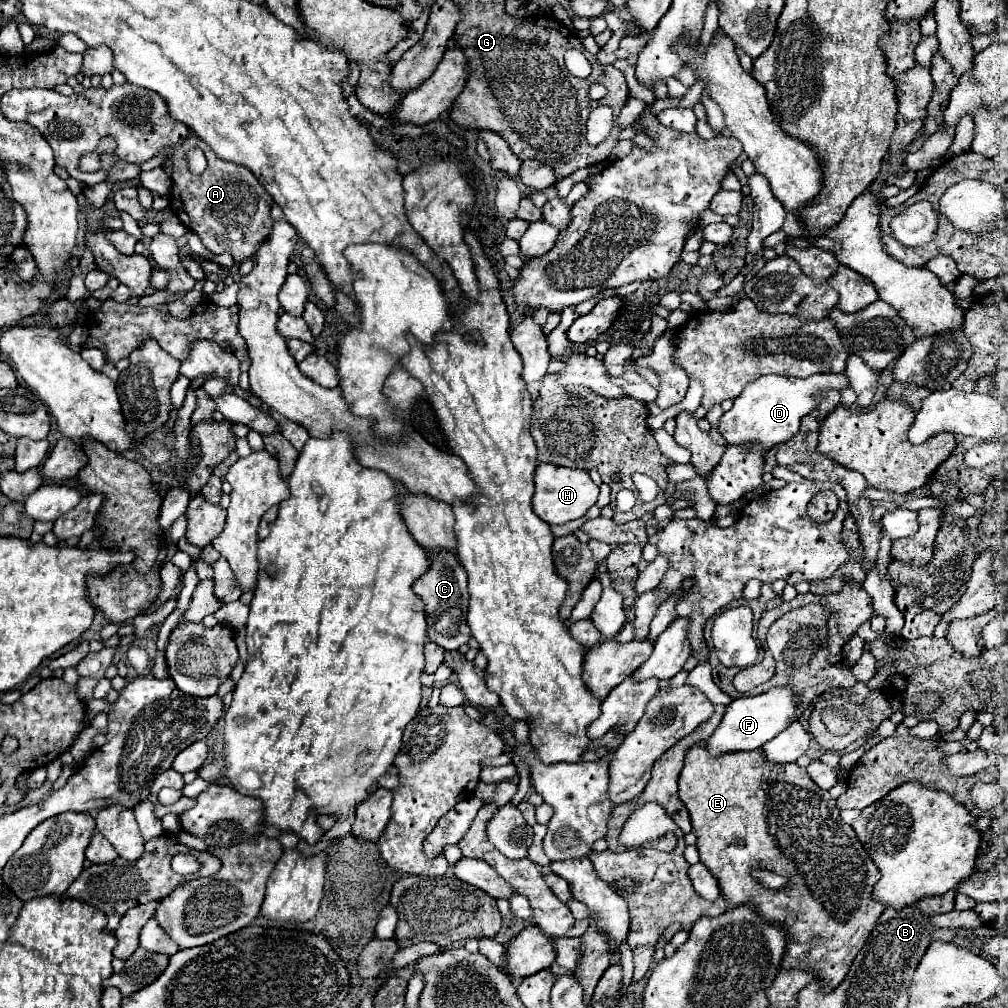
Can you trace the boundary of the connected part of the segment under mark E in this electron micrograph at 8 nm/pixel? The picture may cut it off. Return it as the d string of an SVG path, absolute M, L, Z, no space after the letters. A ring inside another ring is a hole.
M704 742L692 746L688 752L686 752L686 758L684 758L684 768L680 772L680 778L678 778L678 788L680 788L680 800L682 804L688 808L690 812L690 820L692 820L692 828L694 828L694 834L698 836L698 852L700 852L700 862L704 866L710 868L710 872L718 878L718 884L722 886L722 894L724 898L728 900L728 904L736 906L736 904L744 904L744 902L752 902L756 906L756 910L760 912L762 918L766 920L772 920L772 922L780 922L784 924L784 928L788 930L788 950L784 952L784 962L782 966L784 968L806 968L806 970L814 970L830 988L836 988L844 976L848 974L850 970L850 964L852 960L856 958L856 954L860 952L860 948L864 946L864 942L868 940L868 934L872 932L876 920L880 918L880 914L884 912L884 904L880 906L880 902L876 902L872 898L872 888L874 884L880 880L880 870L876 868L876 864L872 862L872 858L868 856L868 852L864 850L864 846L860 844L860 840L856 838L856 832L852 826L848 824L842 824L842 818L840 818L840 810L836 806L836 800L830 796L828 790L822 790L818 788L812 778L808 778L808 772L804 768L800 768L796 762L794 764L772 764L766 760L766 754L764 750L750 750L750 752L726 752L726 754L720 754L720 756L712 756L706 748ZM736 838L742 838L744 840L744 846L736 846L734 840ZM752 866L760 866L760 868L766 868L766 870L772 870L780 876L786 876L790 880L790 886L784 888L784 890L768 890L768 888L762 888L752 876L750 876L750 870Z

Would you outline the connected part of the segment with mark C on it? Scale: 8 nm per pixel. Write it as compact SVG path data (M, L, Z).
M432 552L430 558L430 570L422 578L418 578L412 586L412 590L424 600L426 604L426 620L428 620L428 638L442 646L446 652L458 650L460 646L468 644L470 640L470 628L466 622L466 610L468 610L468 580L466 570L454 556L454 552Z

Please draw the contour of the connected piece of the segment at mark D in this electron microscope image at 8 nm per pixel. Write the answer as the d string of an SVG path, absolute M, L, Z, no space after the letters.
M818 374L806 380L800 378L784 378L784 376L762 376L756 382L748 384L744 392L734 400L732 410L724 412L718 424L718 432L726 440L728 446L750 446L762 448L768 452L770 448L788 442L798 434L800 418L810 414L818 402L814 394L822 388L842 390L848 384L844 374Z

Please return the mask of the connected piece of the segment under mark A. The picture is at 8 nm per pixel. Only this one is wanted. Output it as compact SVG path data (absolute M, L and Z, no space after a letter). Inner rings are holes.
M194 136L194 144L198 146L208 160L208 168L196 176L188 170L186 162L186 150L182 146L176 146L172 152L174 158L174 168L172 168L172 192L170 192L170 210L174 216L194 234L200 236L202 244L212 252L212 254L222 254L226 252L218 242L216 242L216 232L226 232L230 236L230 254L234 256L236 262L244 262L246 258L252 258L256 250L262 246L262 242L268 238L272 230L272 216L270 210L274 206L272 196L264 190L262 182L246 168L238 166L228 160L220 160L204 140Z

